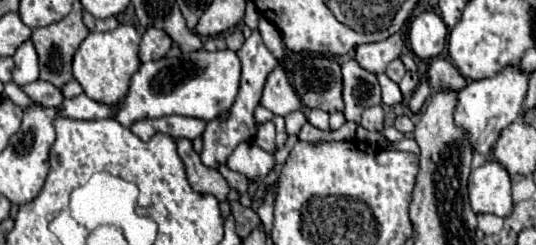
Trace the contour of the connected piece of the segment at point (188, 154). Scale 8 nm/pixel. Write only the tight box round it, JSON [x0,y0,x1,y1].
[178,140,230,200]

